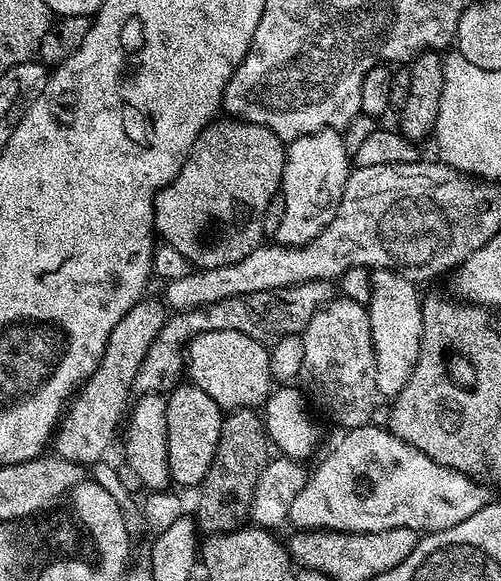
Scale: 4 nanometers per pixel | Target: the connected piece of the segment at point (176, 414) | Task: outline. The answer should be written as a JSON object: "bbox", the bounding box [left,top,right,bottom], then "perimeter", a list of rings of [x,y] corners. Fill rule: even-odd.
{"bbox":[165,381,223,489],"perimeter":[[[192,381],[178,383],[168,392],[165,404],[169,478],[181,487],[196,489],[200,487],[203,477],[207,477],[207,469],[211,469],[211,461],[219,445],[223,408],[211,401],[211,397],[207,397],[207,393],[203,393],[203,389],[199,389]]]}

